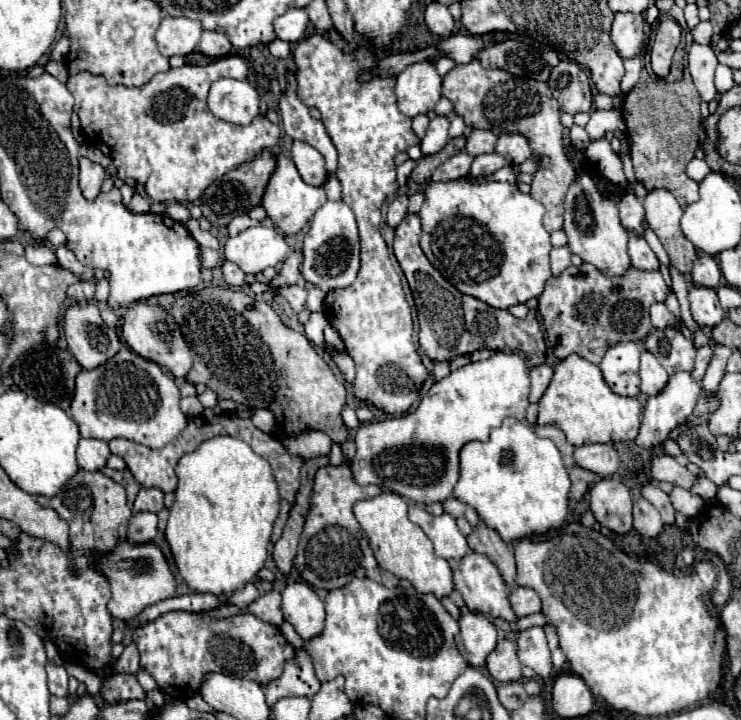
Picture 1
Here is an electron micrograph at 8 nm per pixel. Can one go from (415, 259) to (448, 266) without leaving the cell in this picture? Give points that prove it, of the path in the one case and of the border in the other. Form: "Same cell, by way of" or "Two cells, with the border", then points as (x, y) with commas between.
Two cells, with the border (418, 213), (422, 226), (420, 245), (427, 258), (430, 259), (431, 264), (459, 292), (474, 296), (488, 304)

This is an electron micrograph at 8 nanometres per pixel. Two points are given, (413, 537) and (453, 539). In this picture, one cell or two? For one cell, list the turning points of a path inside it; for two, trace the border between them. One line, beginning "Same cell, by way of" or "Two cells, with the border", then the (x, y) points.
Two cells, with the border (412, 503), (409, 508), (411, 522), (414, 522), (420, 529), (423, 529), (423, 532), (433, 543), (435, 554), (452, 563)

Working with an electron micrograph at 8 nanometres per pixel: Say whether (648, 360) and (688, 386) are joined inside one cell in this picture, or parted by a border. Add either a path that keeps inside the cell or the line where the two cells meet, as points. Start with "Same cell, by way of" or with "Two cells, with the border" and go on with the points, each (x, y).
Two cells, with the border (645, 397), (658, 394), (661, 390), (663, 390), (663, 388), (667, 385), (667, 382), (669, 381), (670, 375)

